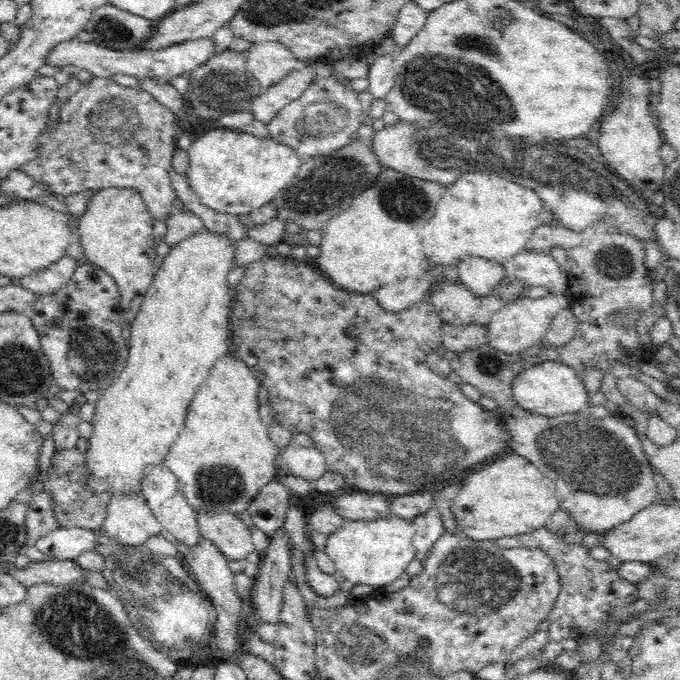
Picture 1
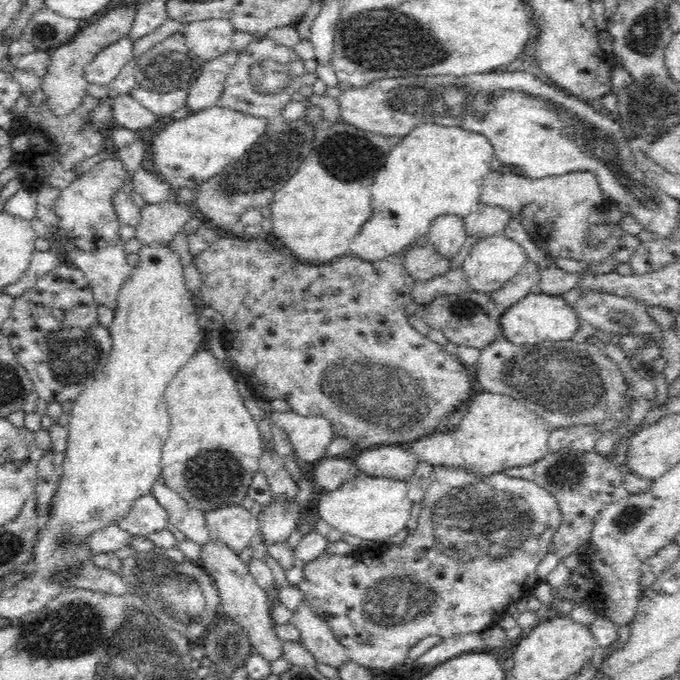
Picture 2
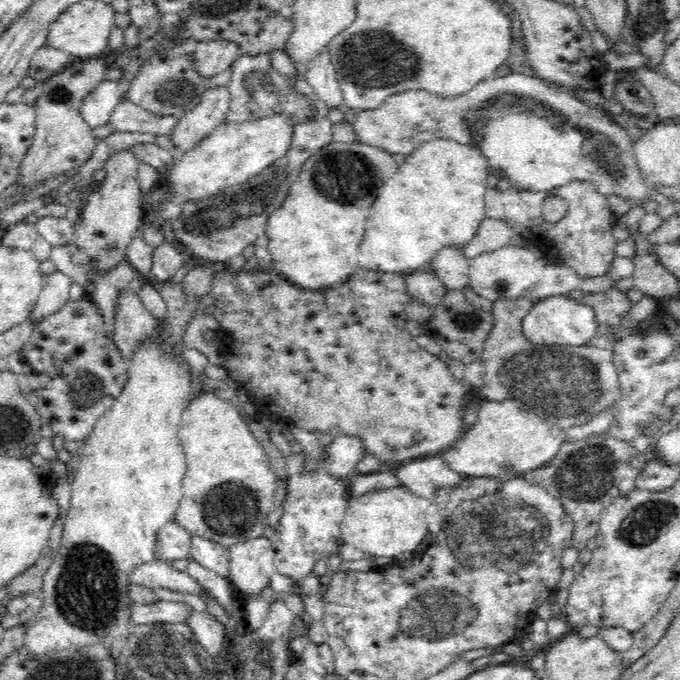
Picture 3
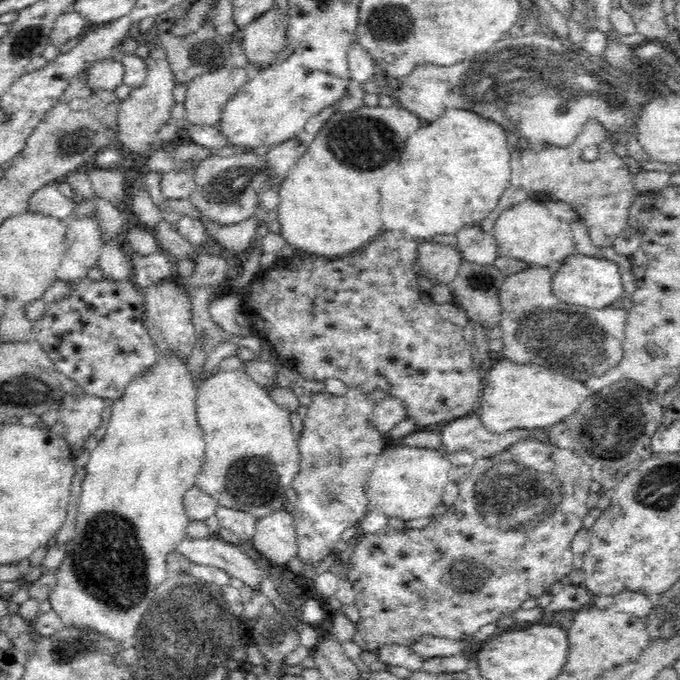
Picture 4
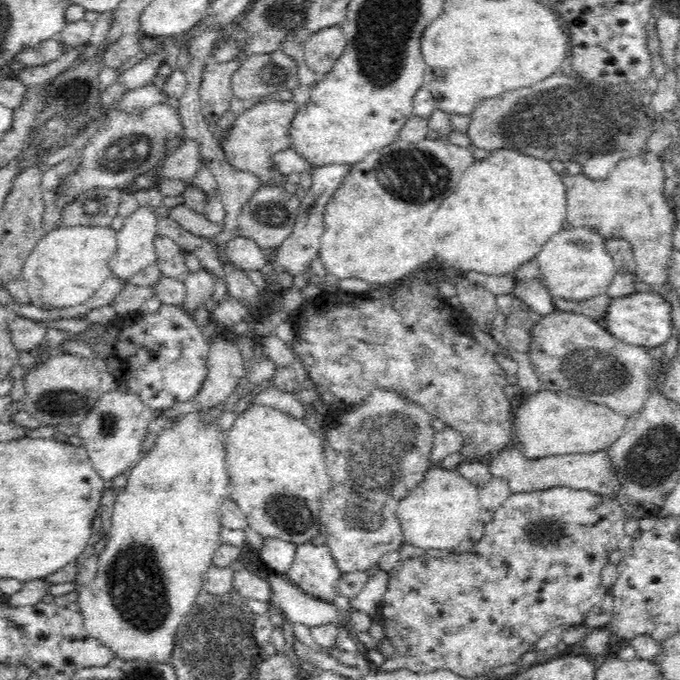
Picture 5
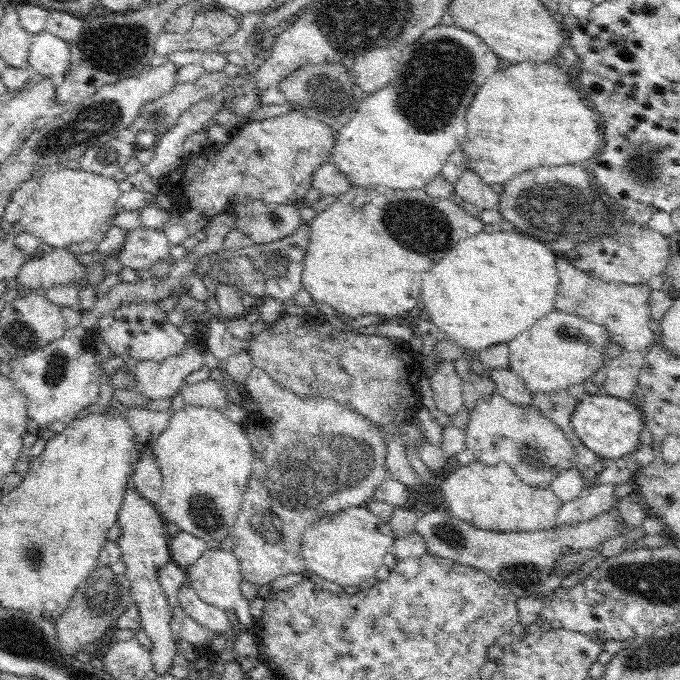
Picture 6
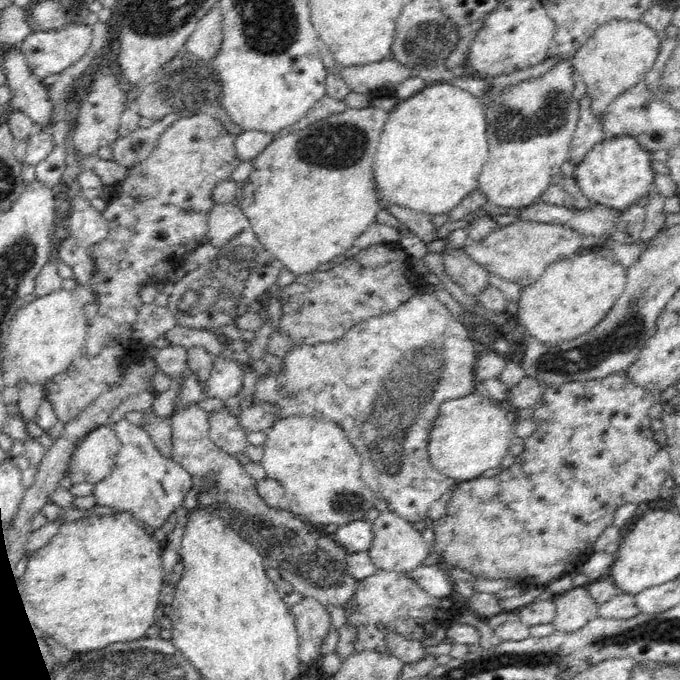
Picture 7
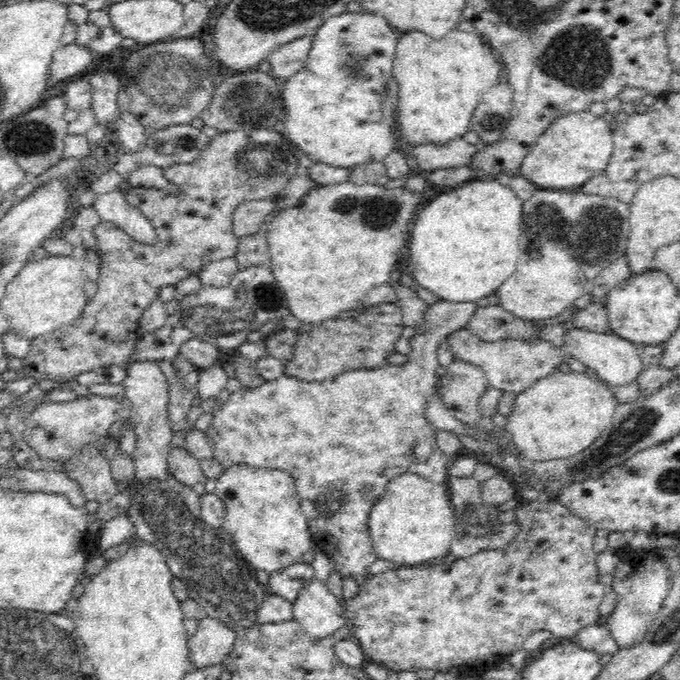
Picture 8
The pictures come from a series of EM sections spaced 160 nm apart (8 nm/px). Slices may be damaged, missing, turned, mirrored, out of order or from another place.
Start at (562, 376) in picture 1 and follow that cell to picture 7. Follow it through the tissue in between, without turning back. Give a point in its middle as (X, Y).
(617, 172)

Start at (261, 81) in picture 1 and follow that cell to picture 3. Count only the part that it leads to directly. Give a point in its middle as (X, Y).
(210, 58)

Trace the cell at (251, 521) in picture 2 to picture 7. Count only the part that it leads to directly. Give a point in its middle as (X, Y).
(398, 547)

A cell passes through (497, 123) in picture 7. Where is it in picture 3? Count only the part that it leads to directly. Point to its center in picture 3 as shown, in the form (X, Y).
(511, 273)

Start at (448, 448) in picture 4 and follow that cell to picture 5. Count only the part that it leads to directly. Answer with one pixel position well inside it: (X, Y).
(591, 473)

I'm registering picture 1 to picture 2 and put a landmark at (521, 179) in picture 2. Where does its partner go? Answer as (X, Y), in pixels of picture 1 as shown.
(564, 246)

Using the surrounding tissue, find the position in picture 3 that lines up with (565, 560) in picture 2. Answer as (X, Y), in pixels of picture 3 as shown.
(585, 565)

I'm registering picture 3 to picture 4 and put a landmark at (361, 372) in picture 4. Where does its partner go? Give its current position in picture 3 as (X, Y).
(341, 410)

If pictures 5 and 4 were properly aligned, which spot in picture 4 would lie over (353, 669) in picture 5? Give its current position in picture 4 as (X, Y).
(329, 644)

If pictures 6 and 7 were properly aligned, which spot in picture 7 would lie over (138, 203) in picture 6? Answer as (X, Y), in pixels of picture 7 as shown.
(97, 289)

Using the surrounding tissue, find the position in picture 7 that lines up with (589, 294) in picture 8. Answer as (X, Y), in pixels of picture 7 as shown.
(566, 169)

